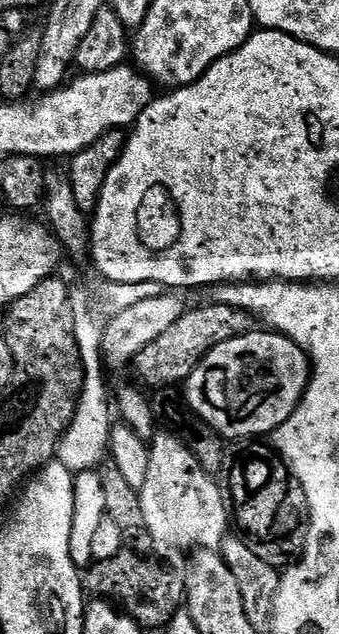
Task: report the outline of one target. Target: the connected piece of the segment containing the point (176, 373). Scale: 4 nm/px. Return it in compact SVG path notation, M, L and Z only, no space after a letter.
M218 302L207 304L204 308L195 308L192 312L191 309L184 311L183 316L177 318L177 322L173 322L173 326L169 326L169 330L165 330L165 334L161 334L161 338L149 342L149 346L145 346L145 350L141 350L141 354L135 356L133 368L139 371L139 376L145 383L152 384L156 390L162 389L164 386L182 385L192 370L221 342L229 342L233 338L244 336L245 333L252 331L253 324L251 323L253 323L253 317L244 308L234 308Z

